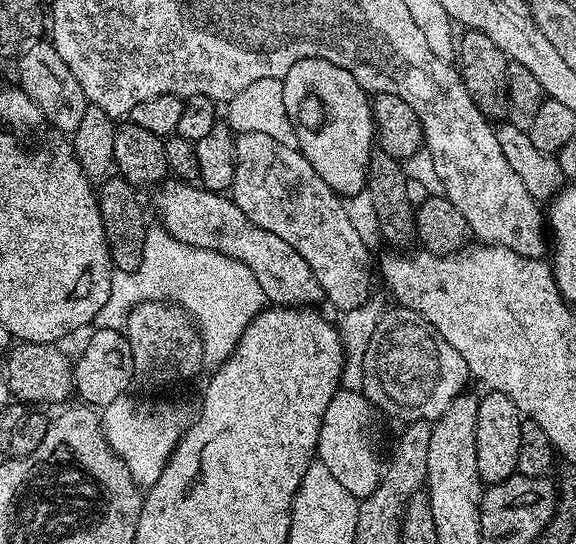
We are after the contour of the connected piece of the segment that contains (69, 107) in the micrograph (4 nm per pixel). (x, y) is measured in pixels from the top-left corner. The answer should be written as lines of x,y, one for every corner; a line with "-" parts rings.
33,42
19,53
20,80
19,87
38,106
45,121
59,132
71,134
75,132
78,122
82,122
82,114
86,114
89,102
82,86
78,86
78,78
70,74
70,66
62,62
62,54
48,42

